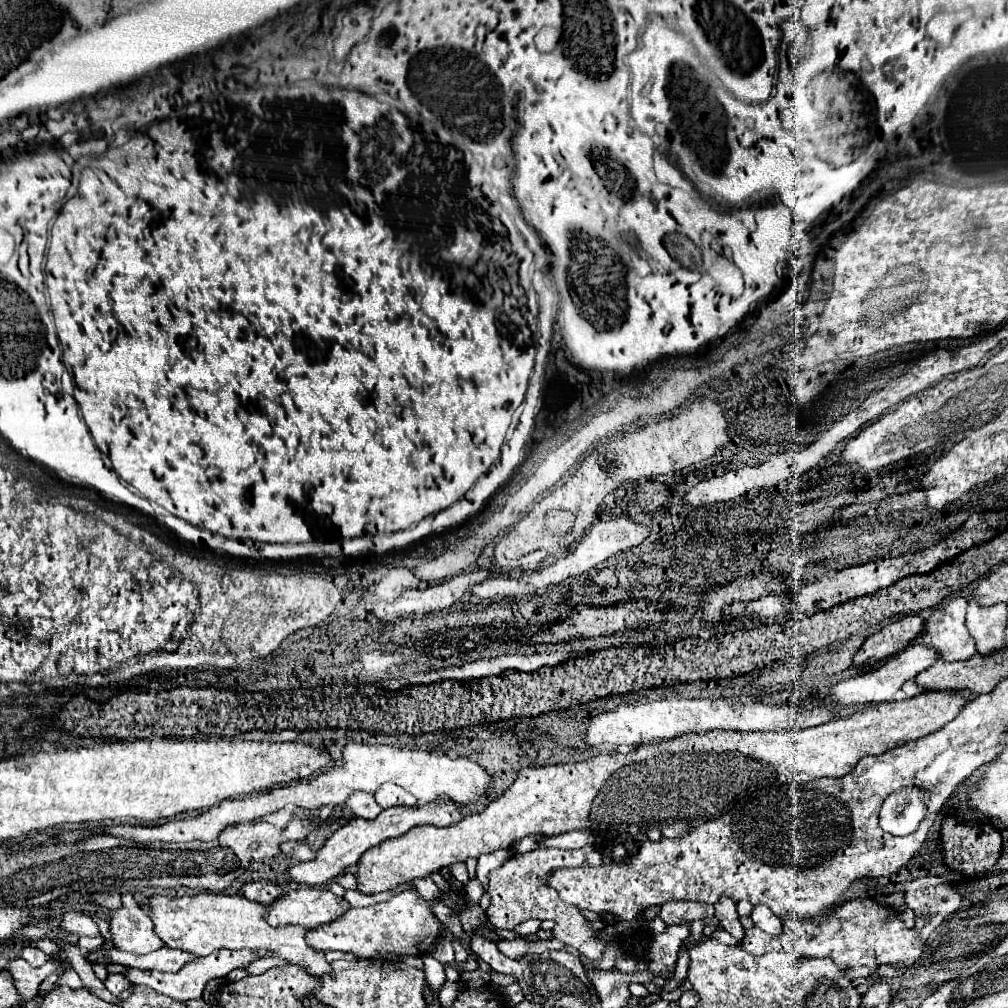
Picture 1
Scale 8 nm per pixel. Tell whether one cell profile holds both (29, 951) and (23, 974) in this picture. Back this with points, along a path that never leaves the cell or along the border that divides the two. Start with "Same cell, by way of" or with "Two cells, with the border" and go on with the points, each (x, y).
Two cells, with the border (21, 957), (28, 964), (30, 964), (30, 966), (33, 967), (43, 966), (50, 958)

